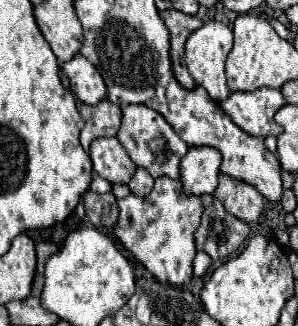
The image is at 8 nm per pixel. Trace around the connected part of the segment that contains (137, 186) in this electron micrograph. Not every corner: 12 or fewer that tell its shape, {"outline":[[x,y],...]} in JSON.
{"outline":[[138,168],[128,184],[136,196],[148,196],[154,178]]}

